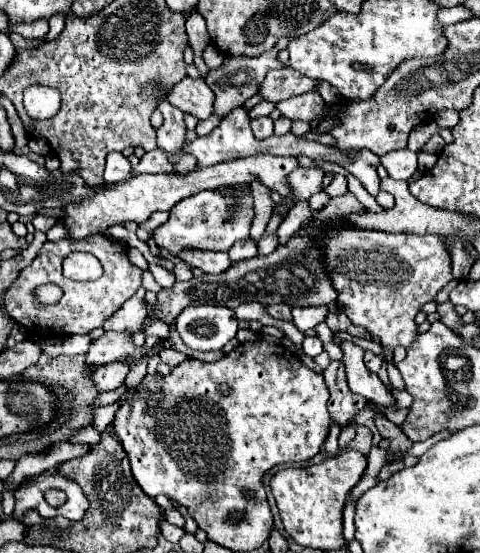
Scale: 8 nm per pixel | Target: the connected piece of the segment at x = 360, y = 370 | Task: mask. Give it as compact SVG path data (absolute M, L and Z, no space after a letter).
M343 340L339 346L343 350L343 364L345 364L349 388L355 394L359 394L379 406L393 408L393 396L391 396L389 388L379 380L377 374L369 372L369 368L365 366L363 348L359 348L357 344L353 344L349 340Z

